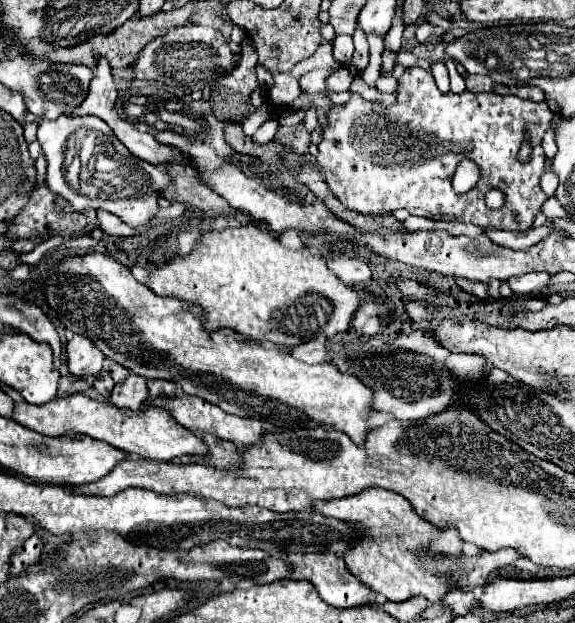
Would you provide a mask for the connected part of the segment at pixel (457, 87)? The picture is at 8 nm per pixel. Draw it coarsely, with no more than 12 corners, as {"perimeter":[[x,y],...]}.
{"perimeter":[[448,70],[450,91],[461,94],[465,88],[463,77],[454,70]]}

